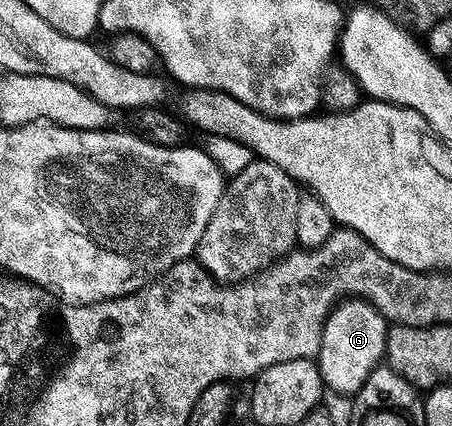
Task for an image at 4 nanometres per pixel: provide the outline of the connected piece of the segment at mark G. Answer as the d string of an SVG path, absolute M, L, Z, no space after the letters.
M351 297L339 303L322 327L322 344L316 356L323 384L347 397L357 395L375 367L383 362L387 330L387 319L365 299Z

